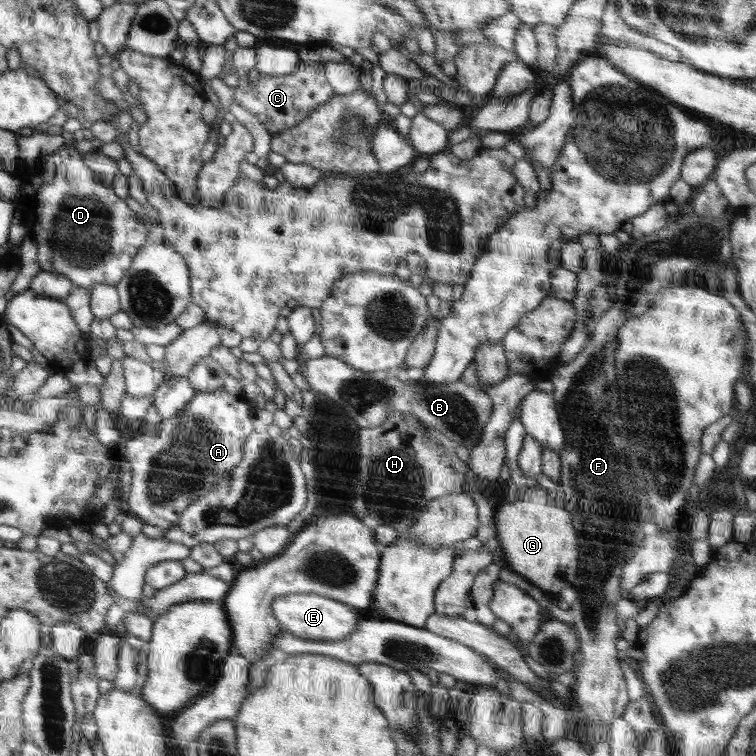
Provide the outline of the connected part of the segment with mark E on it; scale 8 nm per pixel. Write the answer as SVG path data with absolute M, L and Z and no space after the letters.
M312 592L278 596L271 603L271 609L283 630L310 640L342 640L356 630L359 621L353 607Z

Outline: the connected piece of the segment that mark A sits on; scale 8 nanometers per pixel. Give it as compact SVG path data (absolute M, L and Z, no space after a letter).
M224 388L210 392L196 391L189 404L177 412L176 418L160 422L154 436L145 428L135 439L128 440L123 450L132 469L132 484L128 500L124 503L127 512L143 523L162 529L174 528L179 516L198 496L204 497L212 485L230 477L234 467L242 461L242 446L254 431L252 409L249 400L230 395Z

